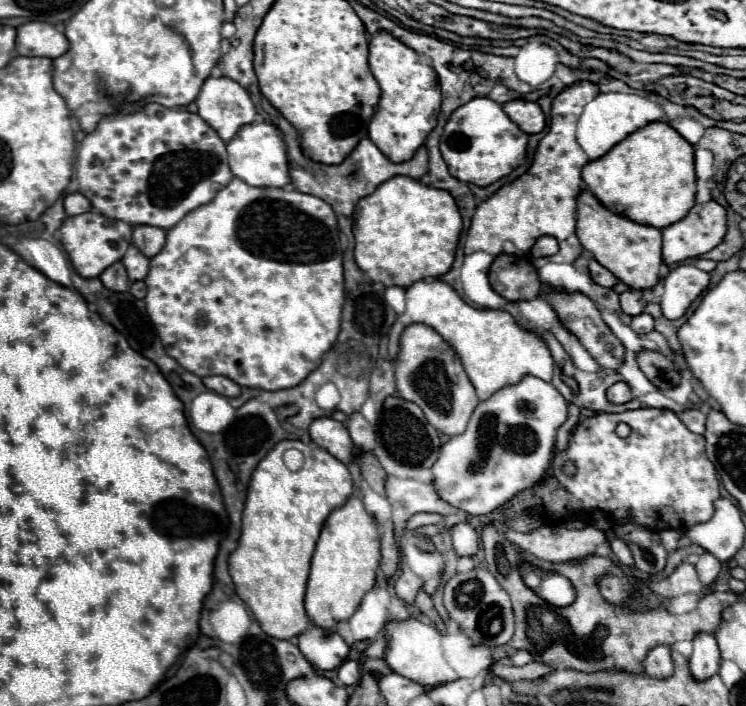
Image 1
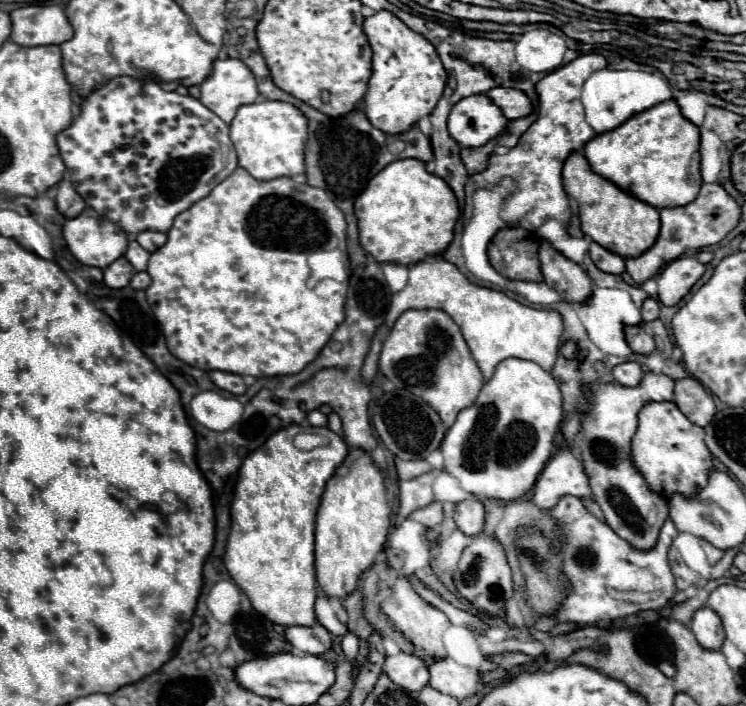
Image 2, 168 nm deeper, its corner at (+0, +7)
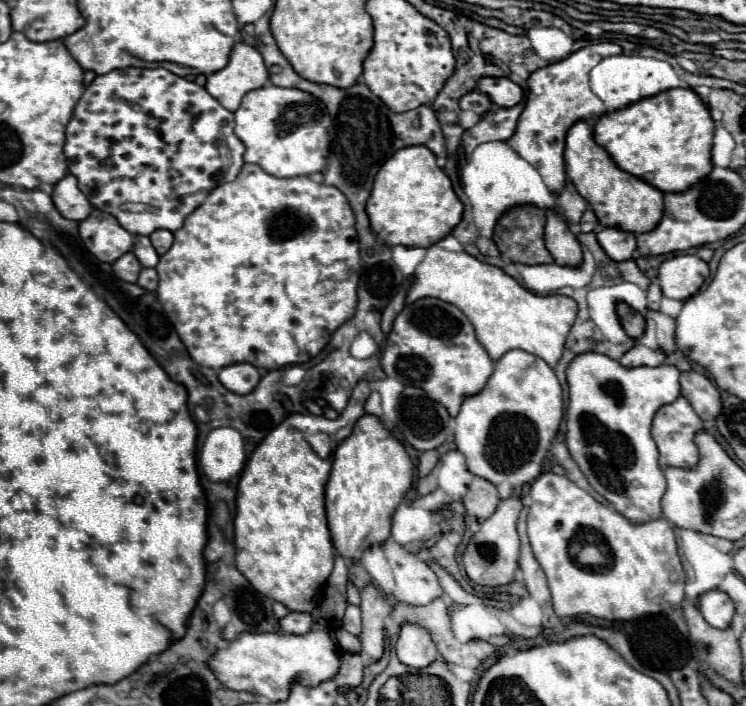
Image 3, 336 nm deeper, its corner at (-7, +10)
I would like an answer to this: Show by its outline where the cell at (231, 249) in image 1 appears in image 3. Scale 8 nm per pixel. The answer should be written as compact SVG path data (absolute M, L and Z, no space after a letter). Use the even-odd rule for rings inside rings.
M245 164L239 176L233 182L225 182L217 188L211 190L211 194L205 198L205 202L187 216L183 228L175 232L175 242L167 254L159 258L157 264L157 274L159 274L159 288L157 288L157 298L175 326L177 334L181 336L189 356L199 364L207 368L223 368L229 364L237 362L249 362L257 368L265 370L279 370L291 364L303 364L315 358L321 348L327 344L329 336L339 328L343 322L355 314L357 306L357 282L353 280L319 280L319 264L333 264L333 262L347 262L351 270L361 270L361 254L359 254L359 242L357 242L357 232L355 232L355 214L341 190L335 186L327 186L323 181L323 174L314 173L310 176L295 176L295 178L275 178L267 174L263 168L257 164Z

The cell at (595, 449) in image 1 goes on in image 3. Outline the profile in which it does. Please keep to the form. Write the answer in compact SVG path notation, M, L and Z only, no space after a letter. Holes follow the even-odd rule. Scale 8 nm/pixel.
M679 396L673 404L663 406L653 420L653 440L657 442L657 448L661 454L659 464L661 466L695 466L695 462L699 460L699 452L695 450L693 436L701 428L703 428L703 420L695 414L691 404L683 396Z

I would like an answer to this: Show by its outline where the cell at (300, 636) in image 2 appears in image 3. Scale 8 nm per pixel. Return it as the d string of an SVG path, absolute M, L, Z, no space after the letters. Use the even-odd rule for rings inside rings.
M289 612L285 618L279 620L281 630L289 634L307 634L311 624L313 624L313 618L305 612Z

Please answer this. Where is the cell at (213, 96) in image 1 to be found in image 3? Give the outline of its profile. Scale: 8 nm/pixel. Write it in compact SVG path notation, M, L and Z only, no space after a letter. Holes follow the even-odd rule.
M237 42L229 56L229 64L207 76L207 92L217 98L227 110L235 112L247 90L267 86L269 72L257 48Z

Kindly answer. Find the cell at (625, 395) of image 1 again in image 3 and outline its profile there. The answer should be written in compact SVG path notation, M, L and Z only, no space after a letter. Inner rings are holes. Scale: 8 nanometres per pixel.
M635 344L631 350L627 350L623 356L621 356L621 364L627 366L627 368L635 368L635 366L659 366L659 364L665 364L665 350L661 348L647 348L643 344Z

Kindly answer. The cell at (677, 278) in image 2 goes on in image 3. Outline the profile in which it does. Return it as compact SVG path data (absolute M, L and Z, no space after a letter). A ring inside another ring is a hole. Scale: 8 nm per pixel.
M675 254L659 264L657 278L663 294L673 300L693 296L709 276L709 266L695 254Z

